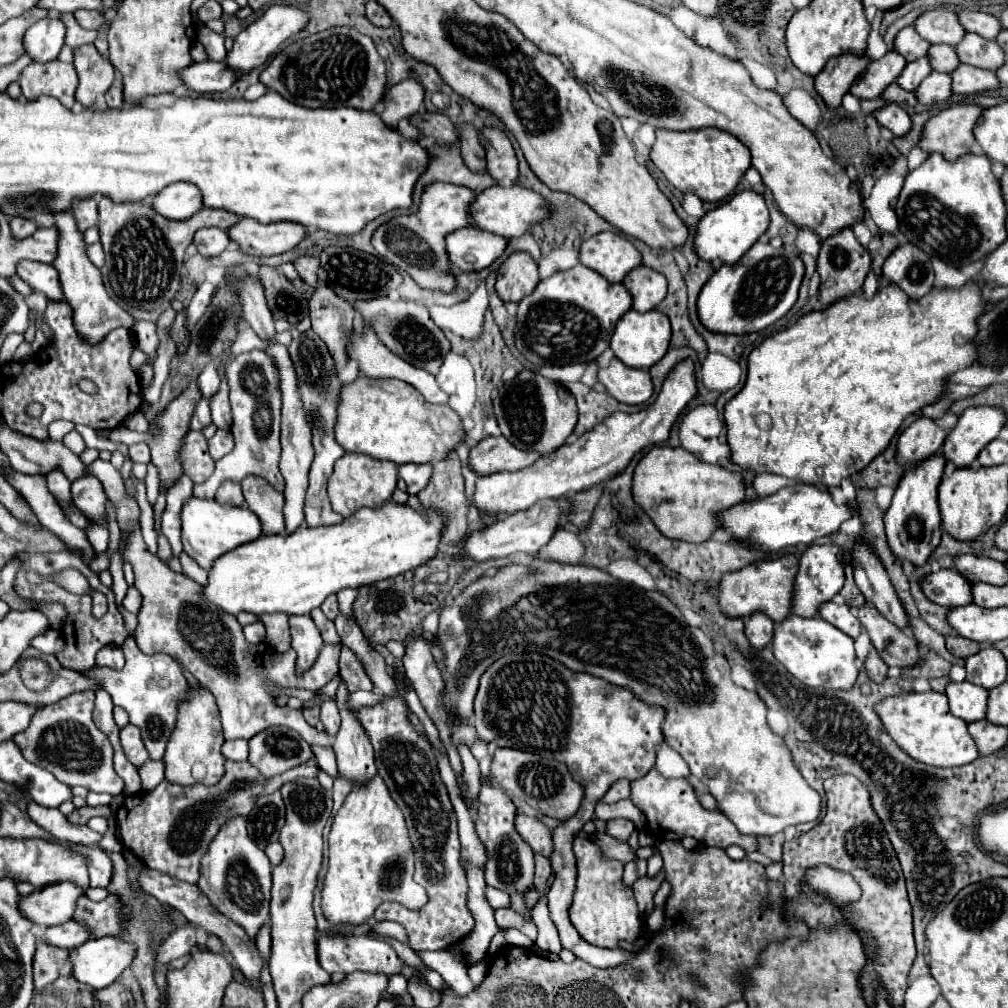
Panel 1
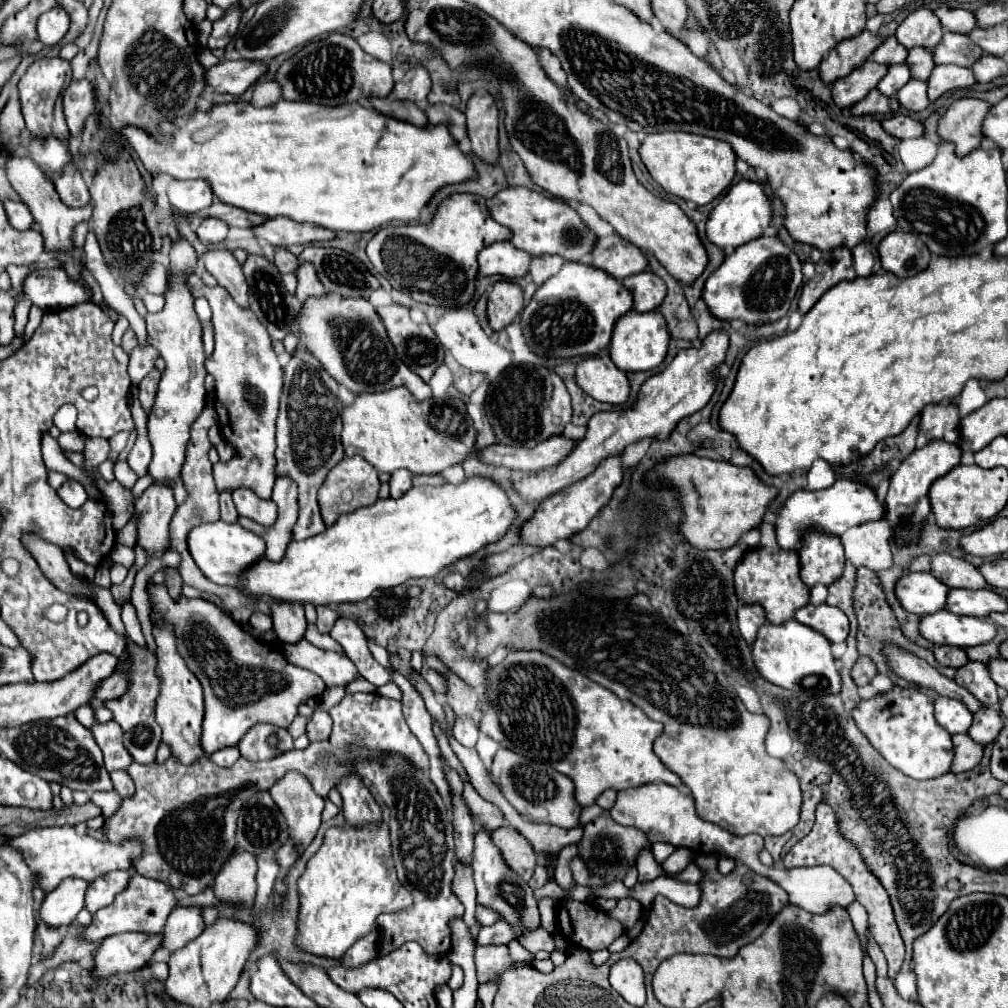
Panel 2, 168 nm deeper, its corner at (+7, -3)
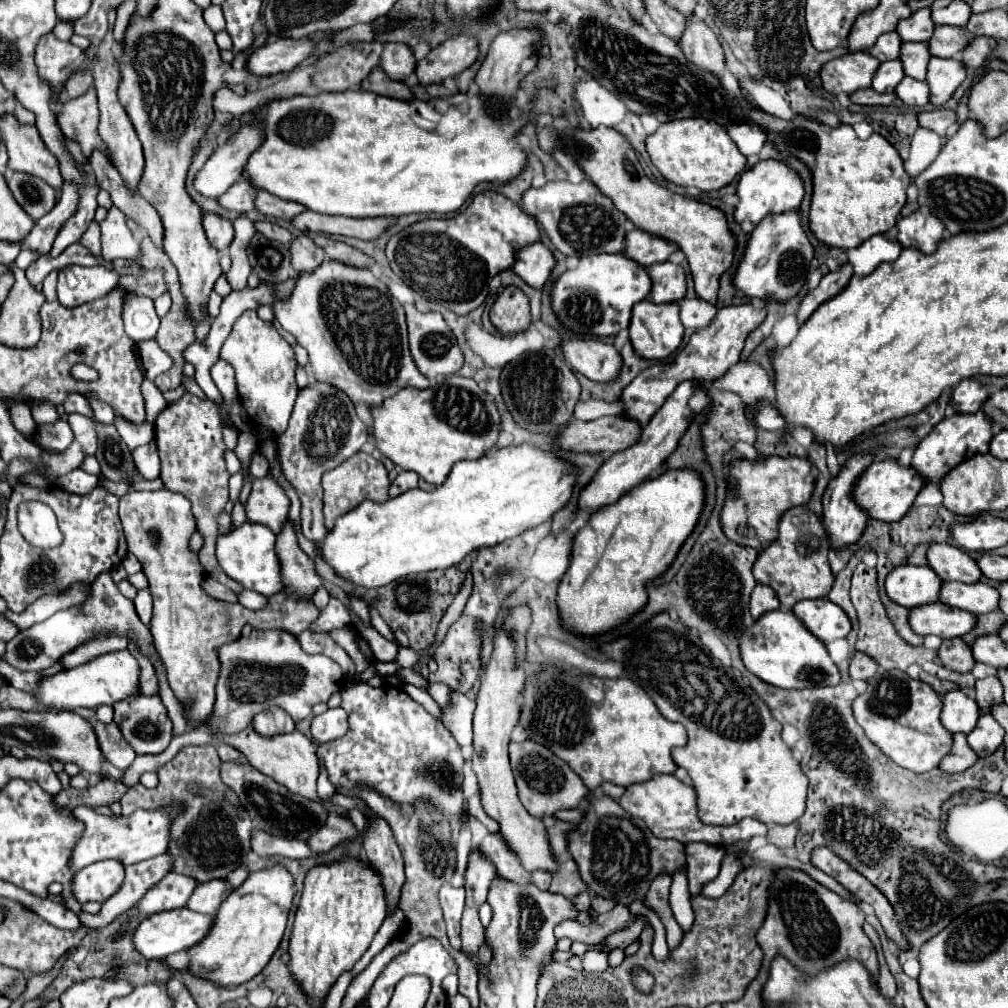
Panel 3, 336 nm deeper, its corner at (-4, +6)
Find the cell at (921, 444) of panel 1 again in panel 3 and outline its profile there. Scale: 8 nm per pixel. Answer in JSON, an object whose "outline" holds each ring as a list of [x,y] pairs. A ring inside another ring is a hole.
{"outline":[[[963,380],[961,384],[957,384],[953,388],[953,398],[951,398],[951,406],[955,406],[955,412],[977,412],[981,410],[983,402],[987,400],[987,390],[985,384],[977,382],[977,380]]]}

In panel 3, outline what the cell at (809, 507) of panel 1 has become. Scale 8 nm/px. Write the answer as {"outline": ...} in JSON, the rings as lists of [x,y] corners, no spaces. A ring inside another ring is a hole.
{"outline":[[[885,458],[885,460],[875,460],[859,478],[855,490],[853,490],[853,498],[857,500],[857,504],[869,512],[871,518],[881,520],[881,522],[897,522],[901,520],[911,508],[913,502],[919,494],[919,490],[923,488],[925,480],[921,478],[921,474],[917,474],[915,468],[911,466],[901,466],[899,460],[895,458]]]}

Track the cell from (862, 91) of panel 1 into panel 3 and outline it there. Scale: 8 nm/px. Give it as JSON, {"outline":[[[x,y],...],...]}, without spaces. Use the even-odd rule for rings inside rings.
{"outline":[[[847,52],[845,56],[823,64],[819,76],[827,92],[853,94],[855,90],[869,88],[877,66],[877,60],[869,52]]]}

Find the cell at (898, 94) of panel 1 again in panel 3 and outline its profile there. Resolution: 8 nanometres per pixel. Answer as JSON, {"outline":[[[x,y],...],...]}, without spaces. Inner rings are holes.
{"outline":[[[871,88],[853,92],[849,96],[853,104],[863,104],[863,106],[901,106],[901,102],[895,98],[895,94],[879,94]]]}

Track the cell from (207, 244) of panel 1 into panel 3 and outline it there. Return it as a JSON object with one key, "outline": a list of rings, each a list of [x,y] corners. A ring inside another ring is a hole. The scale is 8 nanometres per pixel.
{"outline":[[[241,178],[239,182],[235,182],[221,198],[221,206],[227,208],[227,210],[235,210],[239,214],[243,212],[249,212],[255,208],[255,196],[257,196],[257,188],[249,182],[249,178]]]}

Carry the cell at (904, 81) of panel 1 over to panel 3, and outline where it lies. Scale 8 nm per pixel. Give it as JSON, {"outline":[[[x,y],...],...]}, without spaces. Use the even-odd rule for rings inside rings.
{"outline":[[[889,60],[889,62],[883,62],[875,76],[873,76],[873,82],[871,82],[871,88],[875,92],[893,92],[895,86],[901,82],[903,78],[903,70],[901,70],[901,62],[899,60]]]}

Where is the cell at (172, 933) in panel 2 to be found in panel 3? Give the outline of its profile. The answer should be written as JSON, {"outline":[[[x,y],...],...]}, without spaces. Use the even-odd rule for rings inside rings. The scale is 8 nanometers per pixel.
{"outline":[[[209,880],[197,886],[197,890],[191,894],[187,908],[195,910],[195,912],[203,912],[209,916],[217,914],[217,908],[221,906],[221,902],[233,892],[233,886],[227,880]]]}

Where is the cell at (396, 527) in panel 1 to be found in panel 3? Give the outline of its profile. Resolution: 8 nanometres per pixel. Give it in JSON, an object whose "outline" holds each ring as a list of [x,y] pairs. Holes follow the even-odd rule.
{"outline":[[[533,444],[499,448],[491,456],[457,462],[449,478],[433,492],[413,488],[397,498],[387,500],[385,504],[369,500],[361,502],[357,508],[343,514],[335,528],[317,546],[325,562],[333,566],[341,578],[363,588],[379,588],[413,572],[429,572],[439,568],[445,570],[453,564],[459,564],[473,550],[495,546],[497,542],[515,538],[517,534],[547,522],[571,500],[577,476],[577,466]]]}

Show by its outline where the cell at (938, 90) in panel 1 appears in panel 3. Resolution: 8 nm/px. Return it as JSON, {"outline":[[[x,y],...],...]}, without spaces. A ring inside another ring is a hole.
{"outline":[[[905,76],[899,82],[895,94],[907,106],[927,106],[929,104],[929,90],[927,88],[929,86],[925,82],[919,82],[919,80],[913,80],[913,78]]]}

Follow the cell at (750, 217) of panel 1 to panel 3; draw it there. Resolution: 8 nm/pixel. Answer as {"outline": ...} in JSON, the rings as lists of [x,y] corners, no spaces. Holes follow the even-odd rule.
{"outline":[[[761,160],[753,168],[749,168],[747,172],[741,174],[739,186],[737,186],[737,196],[739,196],[739,204],[735,208],[735,220],[737,222],[749,220],[749,222],[757,224],[757,222],[761,222],[761,218],[765,214],[781,214],[785,210],[799,208],[799,204],[805,196],[805,184],[803,184],[801,176],[793,168],[789,168],[785,162]]]}

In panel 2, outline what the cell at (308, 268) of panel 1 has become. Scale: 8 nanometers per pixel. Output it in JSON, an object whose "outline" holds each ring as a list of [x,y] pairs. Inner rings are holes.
{"outline":[[[274,249],[274,251],[276,251],[274,253],[274,263],[276,263],[280,273],[296,273],[298,271],[298,265],[300,265],[298,257],[294,257],[286,249]]]}

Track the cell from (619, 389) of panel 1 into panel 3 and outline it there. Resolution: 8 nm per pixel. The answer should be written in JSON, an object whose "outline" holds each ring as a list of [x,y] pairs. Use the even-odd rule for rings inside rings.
{"outline":[[[563,338],[559,350],[573,370],[595,382],[609,382],[609,378],[617,378],[617,370],[621,370],[621,356],[617,350],[595,338]]]}

